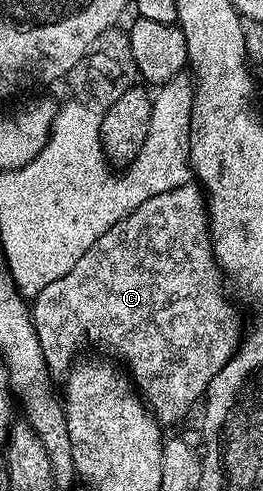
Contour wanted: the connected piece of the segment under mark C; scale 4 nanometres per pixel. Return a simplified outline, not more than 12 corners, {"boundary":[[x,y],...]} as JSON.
{"boundary":[[195,183],[31,301],[49,373],[87,340],[178,423],[242,344]]}

